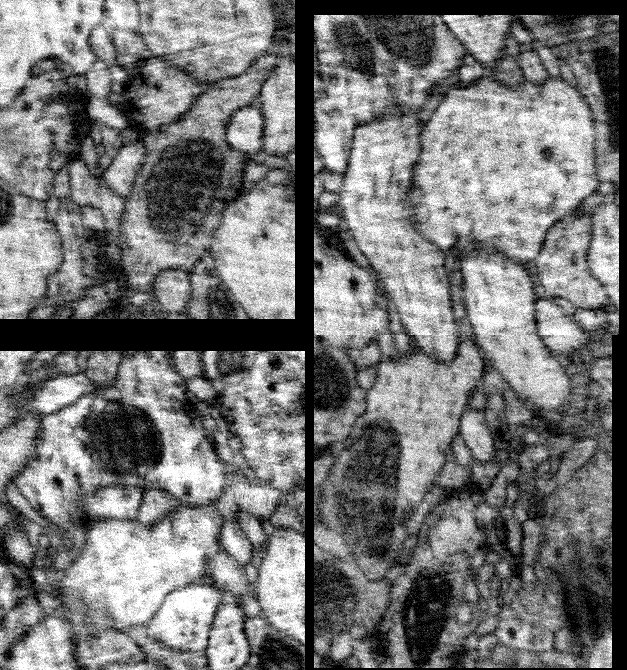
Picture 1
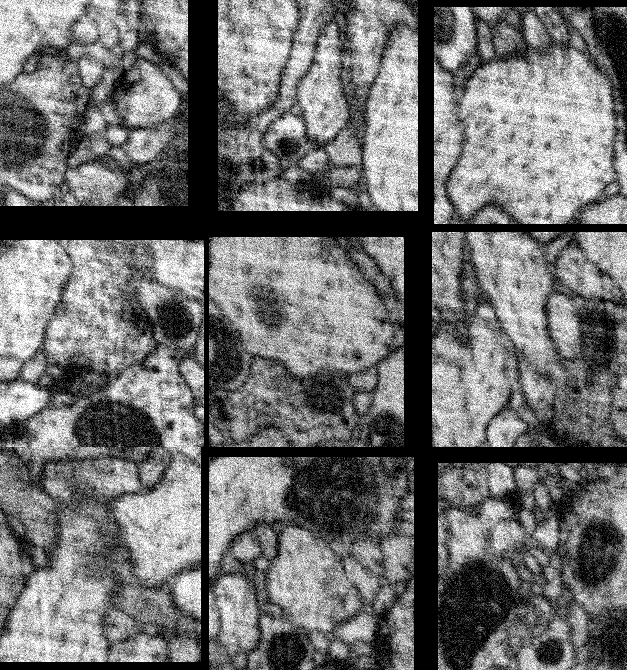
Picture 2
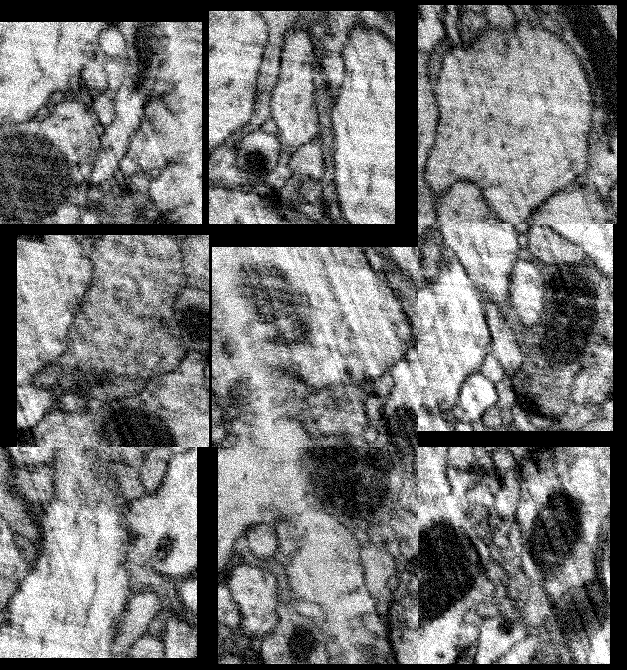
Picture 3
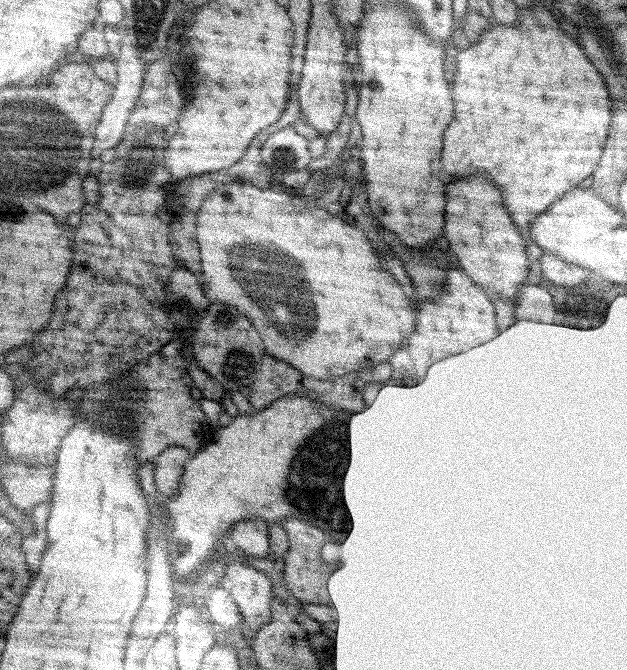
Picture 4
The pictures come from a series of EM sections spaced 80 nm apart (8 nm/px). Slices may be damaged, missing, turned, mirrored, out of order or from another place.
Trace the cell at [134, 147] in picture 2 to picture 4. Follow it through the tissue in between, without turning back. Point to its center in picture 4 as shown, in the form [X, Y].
[241, 42]

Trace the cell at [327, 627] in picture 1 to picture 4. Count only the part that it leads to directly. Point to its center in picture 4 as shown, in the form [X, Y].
[318, 571]

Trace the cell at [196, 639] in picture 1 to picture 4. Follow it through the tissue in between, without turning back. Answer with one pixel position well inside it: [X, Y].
[218, 603]

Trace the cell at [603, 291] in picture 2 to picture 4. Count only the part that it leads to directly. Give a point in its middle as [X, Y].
[568, 275]

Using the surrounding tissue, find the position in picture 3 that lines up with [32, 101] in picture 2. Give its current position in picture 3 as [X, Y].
[48, 149]

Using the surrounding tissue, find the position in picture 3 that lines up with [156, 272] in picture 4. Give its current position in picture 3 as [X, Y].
[174, 291]

